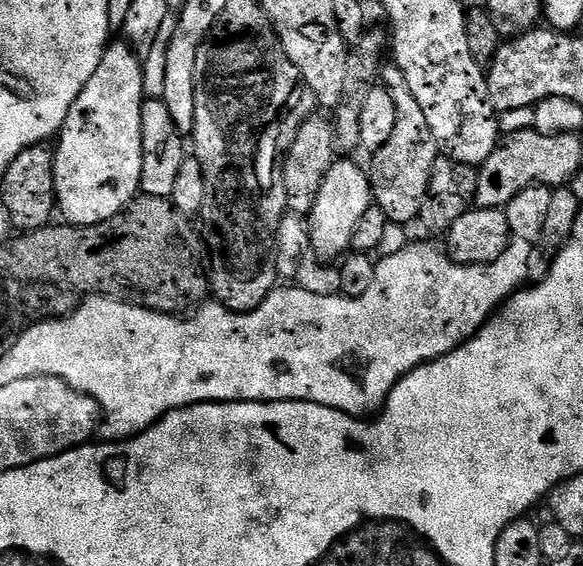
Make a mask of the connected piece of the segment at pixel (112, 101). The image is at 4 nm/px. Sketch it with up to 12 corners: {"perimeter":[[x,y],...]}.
{"perimeter":[[111,43],[54,154],[61,219],[112,218],[142,186],[143,61]]}

